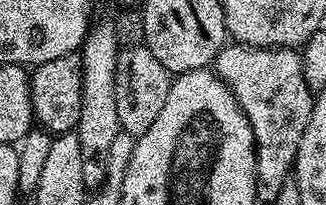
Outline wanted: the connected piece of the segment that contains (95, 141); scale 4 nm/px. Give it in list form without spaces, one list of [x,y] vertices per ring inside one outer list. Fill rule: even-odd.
[[[112,18],[99,19],[85,34],[79,52],[83,69],[83,105],[79,109],[75,133],[79,137],[79,149],[83,152],[83,185],[86,189],[100,189],[103,185],[107,173],[107,152],[121,131],[119,109],[115,105],[115,65],[119,50],[115,25]]]

